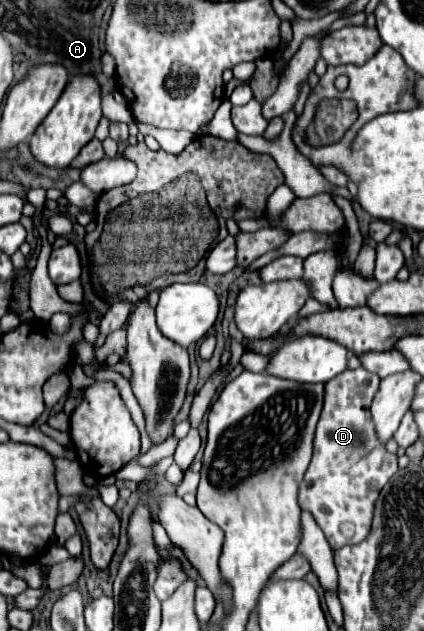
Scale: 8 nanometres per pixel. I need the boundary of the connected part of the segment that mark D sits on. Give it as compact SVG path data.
M364 368L346 370L326 384L324 408L314 438L314 456L300 484L298 502L300 508L316 518L332 550L358 544L368 536L374 500L398 470L396 454L388 454L374 440L374 424L370 424L368 406L378 386L380 378Z

